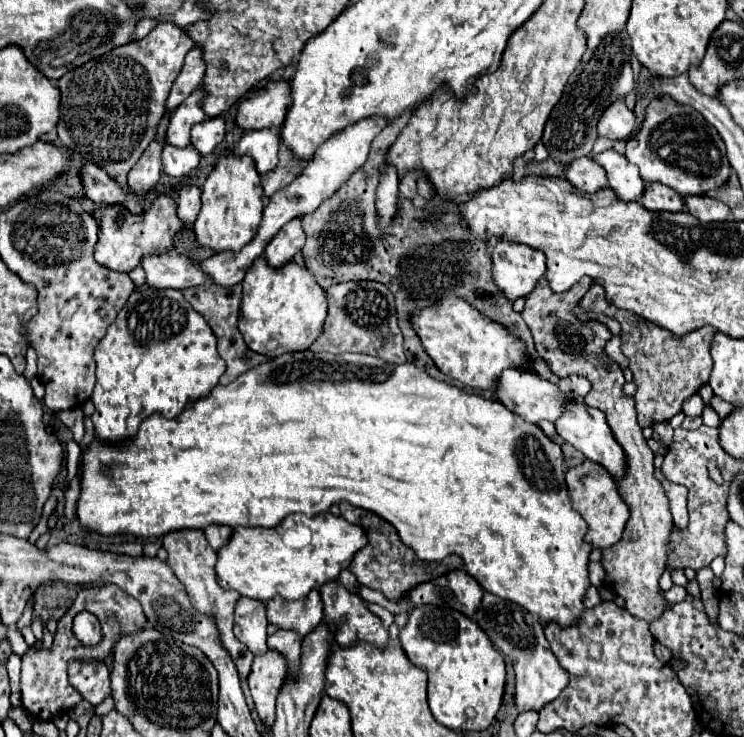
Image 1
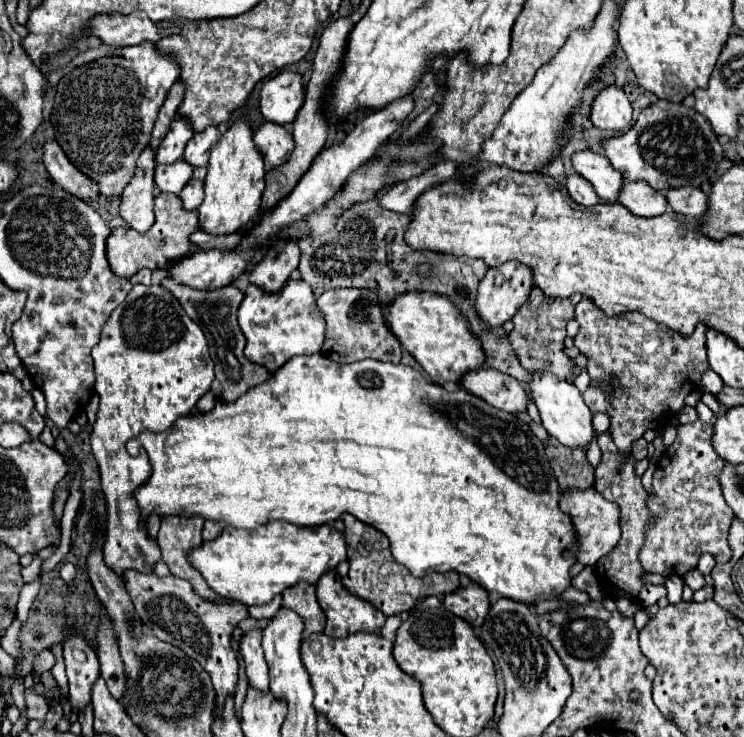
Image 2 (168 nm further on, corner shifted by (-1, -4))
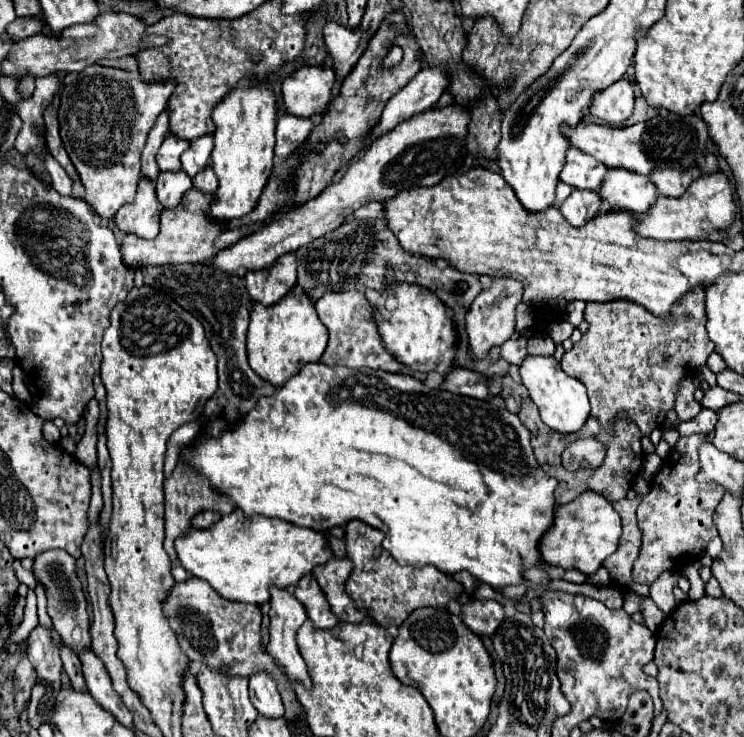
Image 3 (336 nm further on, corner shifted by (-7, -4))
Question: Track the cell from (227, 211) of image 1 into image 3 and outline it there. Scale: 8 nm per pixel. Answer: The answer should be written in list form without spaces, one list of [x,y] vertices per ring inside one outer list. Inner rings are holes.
[[[251,79],[241,81],[231,91],[231,95],[223,97],[223,101],[215,105],[211,117],[217,127],[213,133],[215,147],[211,153],[211,165],[217,177],[211,165],[207,165],[193,177],[193,187],[203,193],[215,193],[215,201],[211,203],[211,215],[217,221],[229,221],[253,211],[263,187],[269,181],[273,169],[273,147],[277,125],[275,93],[263,81],[261,83],[253,83]]]

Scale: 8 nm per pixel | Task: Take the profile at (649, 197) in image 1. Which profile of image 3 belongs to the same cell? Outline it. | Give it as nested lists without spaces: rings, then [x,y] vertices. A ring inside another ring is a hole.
[[[609,169],[597,191],[603,201],[633,213],[645,213],[657,199],[657,189],[649,177],[639,177],[627,169]]]

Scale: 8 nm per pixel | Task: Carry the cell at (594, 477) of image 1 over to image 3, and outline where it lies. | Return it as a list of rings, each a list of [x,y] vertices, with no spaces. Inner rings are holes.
[[[583,491],[577,499],[555,509],[555,521],[549,533],[543,533],[539,541],[539,553],[547,565],[561,569],[577,569],[585,575],[593,575],[603,561],[615,553],[621,537],[621,521],[615,515],[611,503],[595,491]]]

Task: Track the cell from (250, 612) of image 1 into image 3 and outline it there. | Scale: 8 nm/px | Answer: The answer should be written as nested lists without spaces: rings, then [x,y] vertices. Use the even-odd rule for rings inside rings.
[[[267,673],[251,675],[249,695],[251,695],[251,703],[255,705],[255,709],[259,711],[259,715],[263,715],[267,719],[283,717],[285,709],[283,709],[279,691],[275,687],[275,681]]]

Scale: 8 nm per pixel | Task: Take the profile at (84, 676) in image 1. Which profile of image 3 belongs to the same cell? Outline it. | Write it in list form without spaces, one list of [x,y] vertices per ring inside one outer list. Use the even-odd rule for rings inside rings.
[[[49,549],[33,557],[33,575],[35,579],[45,587],[47,591],[47,613],[53,621],[55,631],[61,635],[61,639],[75,651],[83,651],[91,645],[89,635],[89,615],[87,615],[87,601],[81,587],[81,581],[75,571],[75,559],[61,551],[61,549]]]

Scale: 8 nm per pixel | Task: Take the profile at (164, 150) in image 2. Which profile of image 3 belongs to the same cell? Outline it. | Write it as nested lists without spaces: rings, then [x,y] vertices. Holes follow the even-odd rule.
[[[167,135],[163,145],[157,151],[157,165],[161,171],[179,171],[181,169],[181,153],[189,147],[189,141],[183,141],[175,135]]]

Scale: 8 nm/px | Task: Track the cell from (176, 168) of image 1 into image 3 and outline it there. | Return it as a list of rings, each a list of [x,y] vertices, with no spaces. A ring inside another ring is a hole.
[[[175,171],[175,173],[159,173],[159,179],[155,183],[155,193],[159,203],[165,209],[175,209],[183,197],[185,191],[189,191],[193,187],[193,181],[189,175],[185,175],[183,171]]]

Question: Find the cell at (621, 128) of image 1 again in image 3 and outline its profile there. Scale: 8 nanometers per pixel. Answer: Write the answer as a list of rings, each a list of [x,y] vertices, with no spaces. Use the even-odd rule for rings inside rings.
[[[619,79],[591,99],[591,115],[607,125],[621,125],[633,113],[633,87],[627,79]]]

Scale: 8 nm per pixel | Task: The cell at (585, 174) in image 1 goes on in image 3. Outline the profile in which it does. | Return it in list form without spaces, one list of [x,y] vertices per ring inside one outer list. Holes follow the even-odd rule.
[[[573,189],[573,193],[559,205],[559,211],[573,227],[583,227],[591,221],[601,205],[601,197],[595,191]]]

